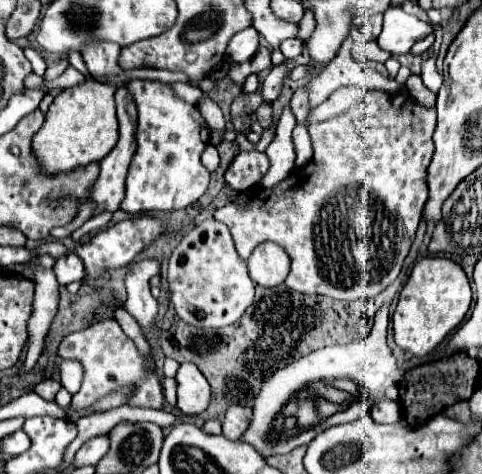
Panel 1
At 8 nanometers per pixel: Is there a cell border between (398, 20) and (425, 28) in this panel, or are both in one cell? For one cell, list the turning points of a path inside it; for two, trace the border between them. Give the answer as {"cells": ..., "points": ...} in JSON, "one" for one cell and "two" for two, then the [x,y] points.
{"cells":"one","points":[[411,24]]}

